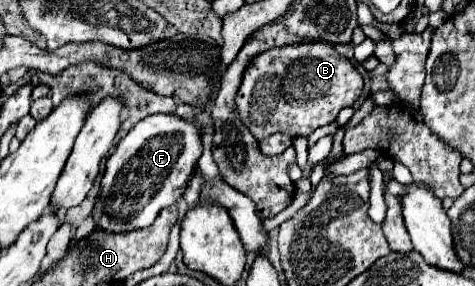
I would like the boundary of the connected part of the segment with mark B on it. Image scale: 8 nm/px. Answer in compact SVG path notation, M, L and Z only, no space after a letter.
M303 42L273 48L253 58L237 92L237 108L257 140L275 132L309 136L315 128L335 120L341 108L353 106L363 92L363 76L351 60L327 42Z

